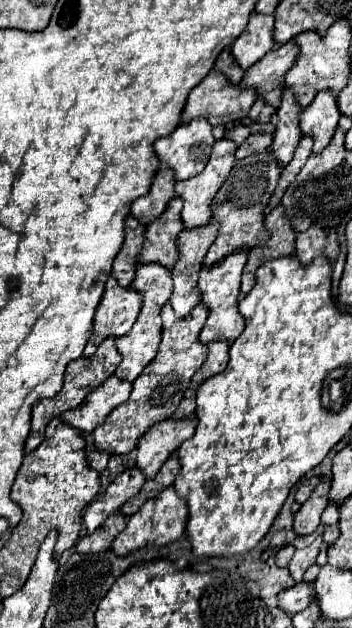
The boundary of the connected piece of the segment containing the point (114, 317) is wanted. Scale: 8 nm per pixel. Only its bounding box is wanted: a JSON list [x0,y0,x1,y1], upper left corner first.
[83,277,143,357]

